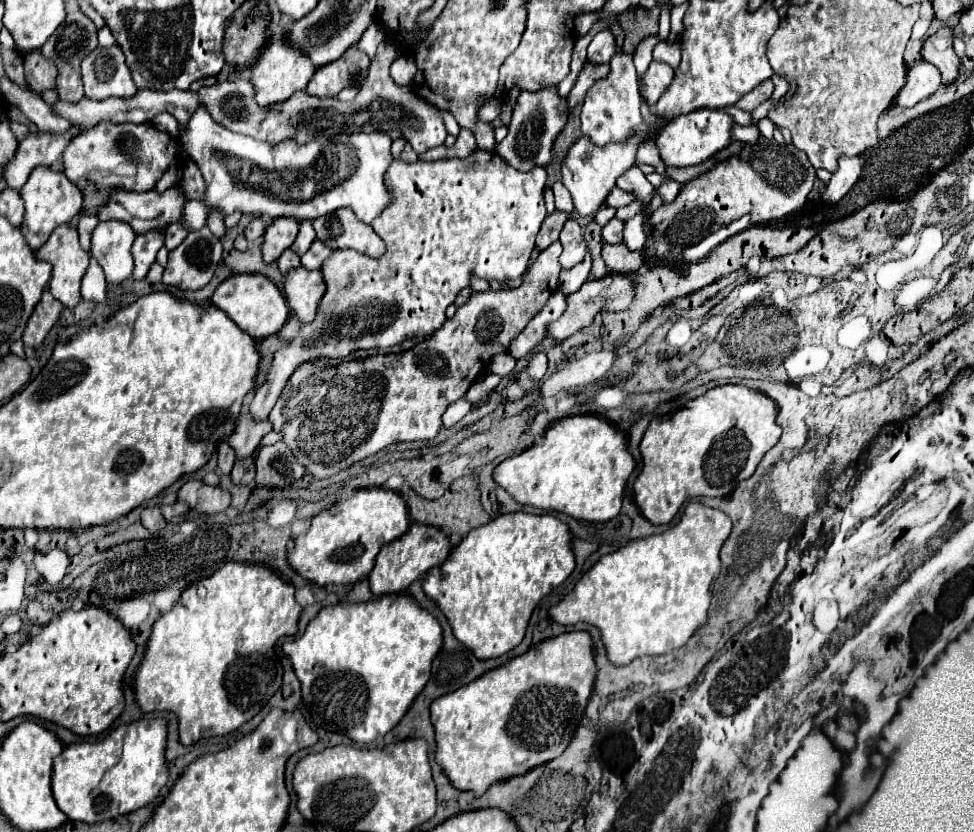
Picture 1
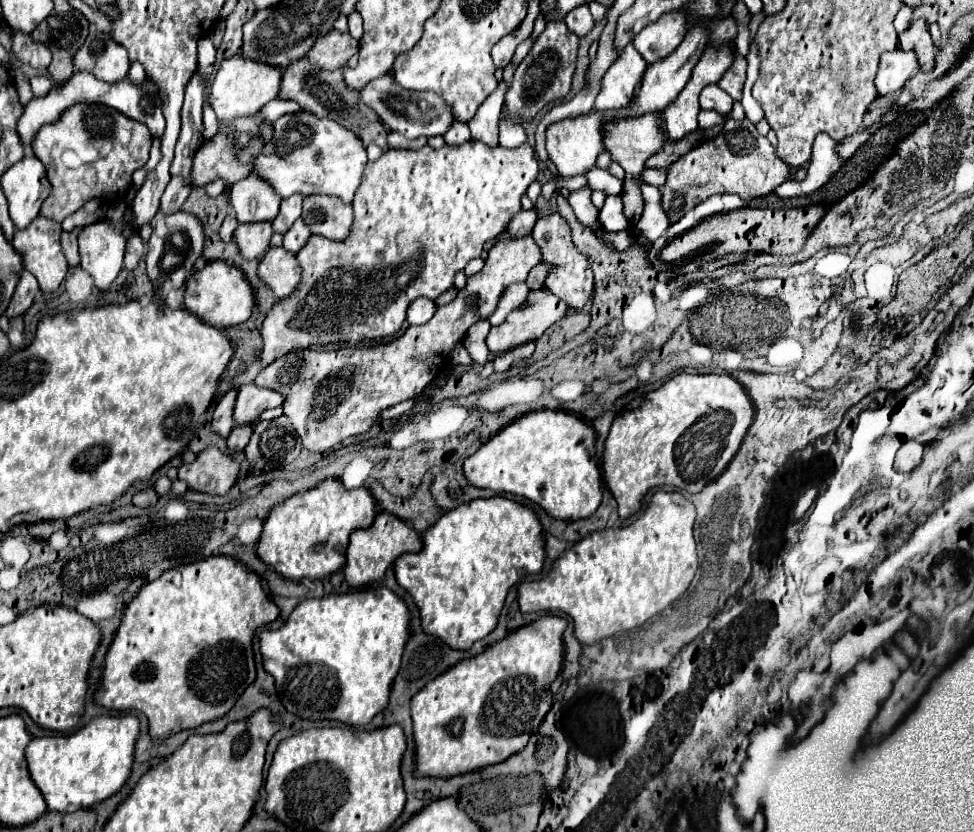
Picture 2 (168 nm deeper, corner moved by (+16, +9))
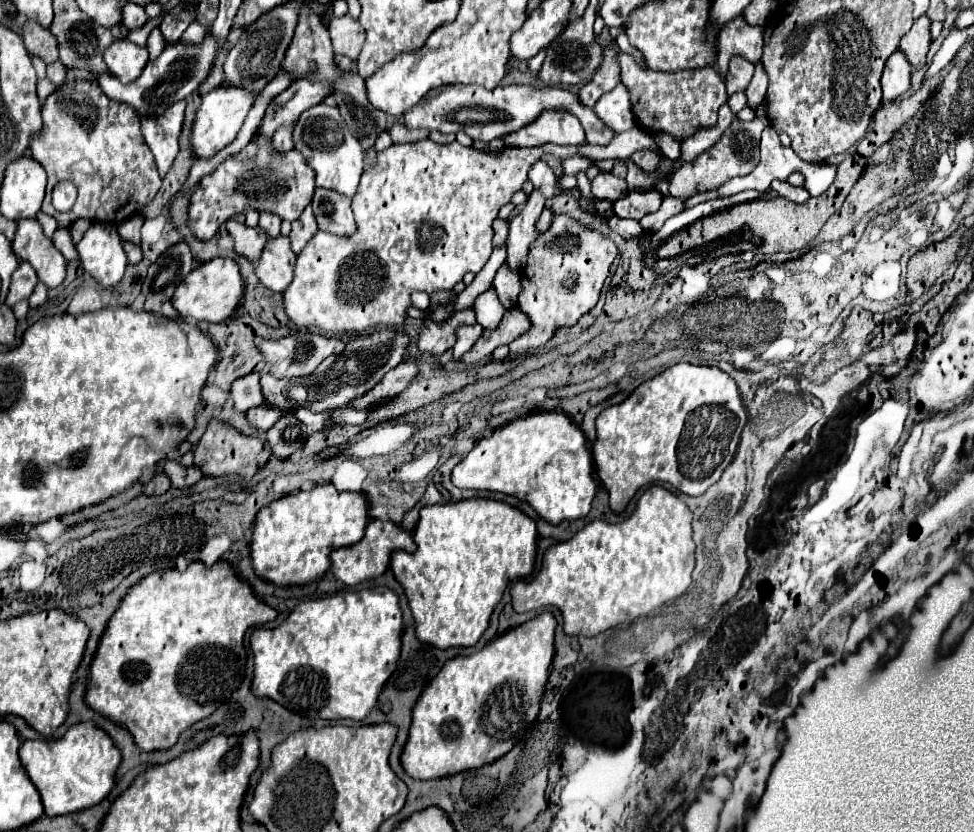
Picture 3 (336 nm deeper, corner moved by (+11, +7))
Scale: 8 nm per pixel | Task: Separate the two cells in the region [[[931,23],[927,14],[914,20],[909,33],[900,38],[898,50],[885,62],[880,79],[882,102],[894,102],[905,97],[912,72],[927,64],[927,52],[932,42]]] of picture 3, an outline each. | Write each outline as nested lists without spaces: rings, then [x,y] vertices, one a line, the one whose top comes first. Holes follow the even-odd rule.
[[[927,14],[921,15],[917,20],[914,20],[909,33],[900,38],[898,50],[902,51],[914,70],[927,64],[927,52],[932,42],[931,23]]]
[[[894,51],[885,62],[880,79],[882,102],[894,102],[897,98],[905,97],[910,88],[910,79],[913,71],[914,67],[902,54],[902,51]]]

